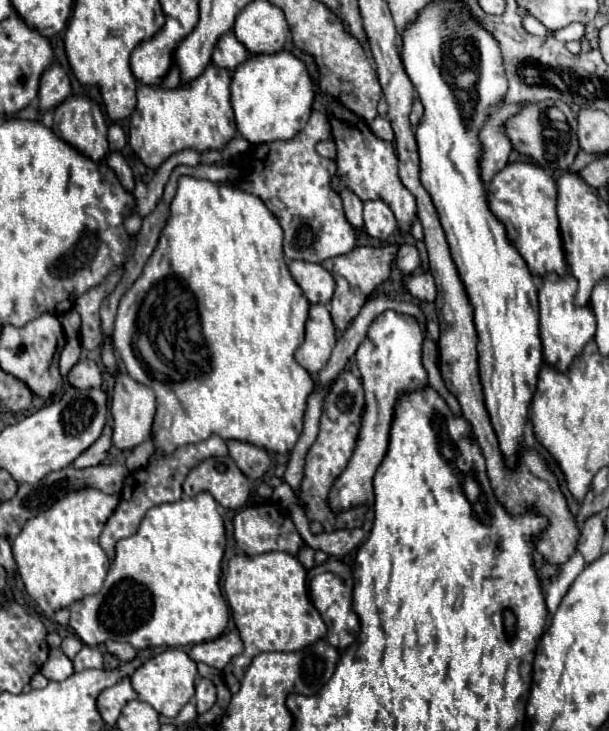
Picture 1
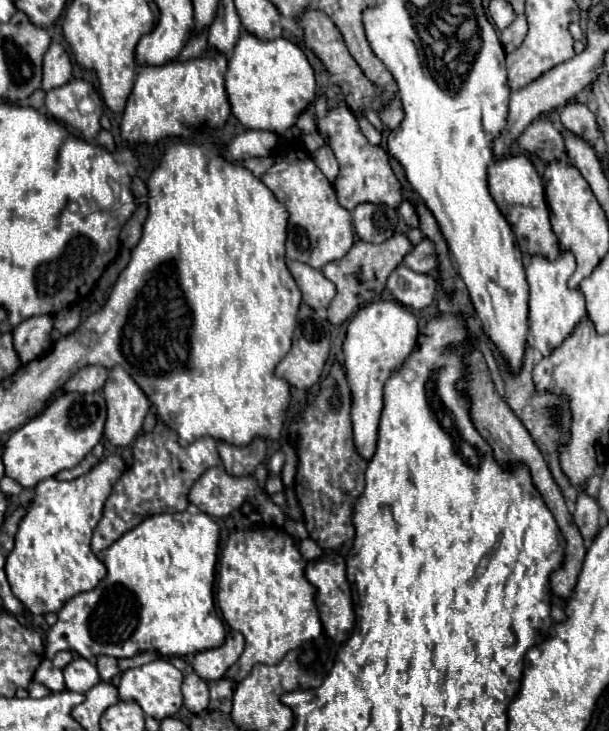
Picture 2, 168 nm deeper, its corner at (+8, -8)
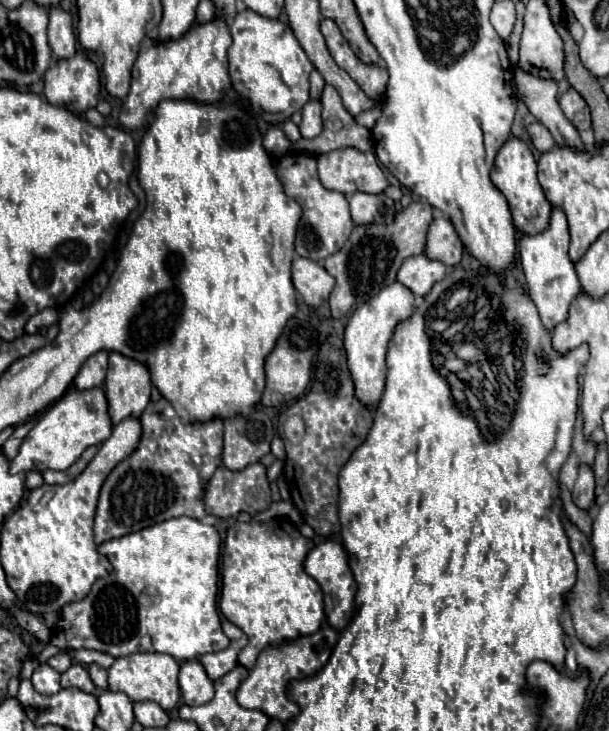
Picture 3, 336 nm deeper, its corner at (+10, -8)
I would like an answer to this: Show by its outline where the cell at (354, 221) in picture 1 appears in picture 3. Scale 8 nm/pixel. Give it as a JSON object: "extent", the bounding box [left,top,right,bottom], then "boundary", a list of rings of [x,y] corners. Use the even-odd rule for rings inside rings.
{"extent":[311,70,325,100],"boundary":[[[313,70],[311,72],[311,100],[321,100],[321,92],[323,92],[323,88],[325,88],[325,80],[323,80],[323,76],[317,72],[317,70]]]}

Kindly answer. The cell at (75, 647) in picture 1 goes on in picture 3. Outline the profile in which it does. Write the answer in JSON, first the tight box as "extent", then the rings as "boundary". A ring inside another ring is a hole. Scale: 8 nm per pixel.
{"extent":[49,652,71,672],"boundary":[[[59,652],[57,656],[49,658],[49,664],[57,670],[57,672],[65,672],[71,666],[71,656],[67,652]]]}

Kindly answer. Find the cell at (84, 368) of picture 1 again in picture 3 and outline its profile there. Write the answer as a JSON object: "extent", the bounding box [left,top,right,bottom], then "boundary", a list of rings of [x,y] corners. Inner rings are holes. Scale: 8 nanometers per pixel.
{"extent":[73,352,109,390],"boundary":[[[97,352],[93,354],[81,368],[81,372],[75,376],[73,386],[77,390],[89,390],[89,388],[97,388],[103,386],[105,376],[107,376],[107,358],[109,352]]]}

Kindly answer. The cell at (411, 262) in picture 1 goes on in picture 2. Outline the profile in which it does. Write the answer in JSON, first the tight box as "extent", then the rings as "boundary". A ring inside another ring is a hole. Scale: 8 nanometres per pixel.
{"extent":[403,238,437,274],"boundary":[[[423,238],[423,240],[415,246],[415,250],[405,256],[403,264],[409,266],[409,268],[415,270],[415,272],[425,272],[425,274],[427,274],[427,272],[429,272],[429,274],[437,272],[437,252],[435,252],[435,244],[431,244],[431,240]]]}

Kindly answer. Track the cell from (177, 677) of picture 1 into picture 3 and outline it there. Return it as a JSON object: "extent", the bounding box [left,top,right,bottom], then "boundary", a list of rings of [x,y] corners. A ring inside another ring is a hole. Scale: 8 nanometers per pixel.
{"extent":[107,652,181,710],"boundary":[[[159,652],[129,654],[123,658],[117,658],[107,672],[109,672],[109,690],[125,692],[133,702],[153,700],[163,710],[173,710],[179,704],[179,698],[181,698],[179,684],[177,684],[179,664],[169,654],[159,654]]]}

